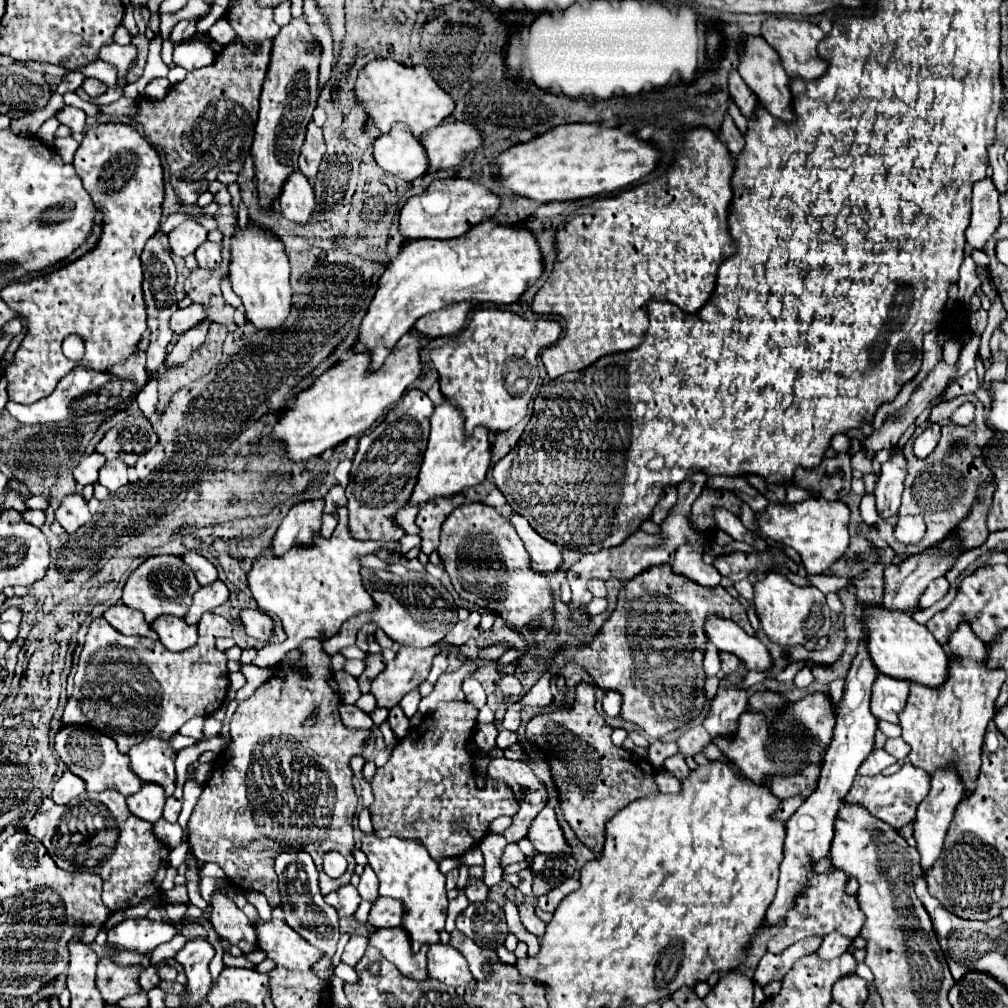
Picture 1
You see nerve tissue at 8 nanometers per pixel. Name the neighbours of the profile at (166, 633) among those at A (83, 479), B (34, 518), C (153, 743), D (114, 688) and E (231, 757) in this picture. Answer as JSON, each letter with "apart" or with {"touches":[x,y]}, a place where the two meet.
{"A":"apart","B":"apart","C":"apart","D":{"touches":[180,650]},"E":"apart"}

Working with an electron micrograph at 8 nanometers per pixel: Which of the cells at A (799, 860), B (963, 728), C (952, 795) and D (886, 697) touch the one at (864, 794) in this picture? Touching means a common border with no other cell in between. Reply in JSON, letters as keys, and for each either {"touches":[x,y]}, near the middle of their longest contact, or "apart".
{"A":{"touches":[851,787]},"B":{"touches":[918,766]},"C":{"touches":[924,798]},"D":"apart"}

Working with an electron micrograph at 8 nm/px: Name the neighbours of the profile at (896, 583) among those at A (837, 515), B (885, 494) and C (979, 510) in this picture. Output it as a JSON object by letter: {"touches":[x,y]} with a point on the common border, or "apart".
{"A":"apart","B":"apart","C":{"touches":[959,539]}}

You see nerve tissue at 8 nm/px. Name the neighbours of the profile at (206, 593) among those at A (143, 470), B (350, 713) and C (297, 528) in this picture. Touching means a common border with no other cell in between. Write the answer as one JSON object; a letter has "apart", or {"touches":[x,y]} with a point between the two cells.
{"A":"apart","B":"apart","C":"apart"}

